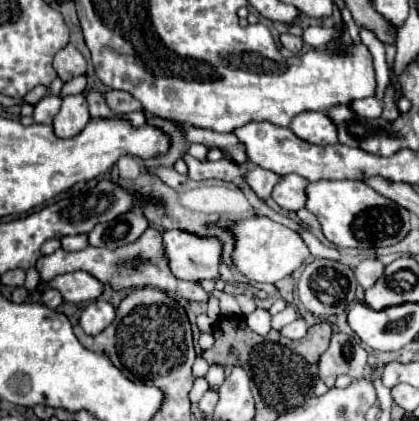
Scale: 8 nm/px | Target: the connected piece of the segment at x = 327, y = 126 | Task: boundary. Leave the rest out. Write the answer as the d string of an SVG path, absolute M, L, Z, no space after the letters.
M301 112L291 122L291 130L311 144L337 144L337 126L325 112Z

